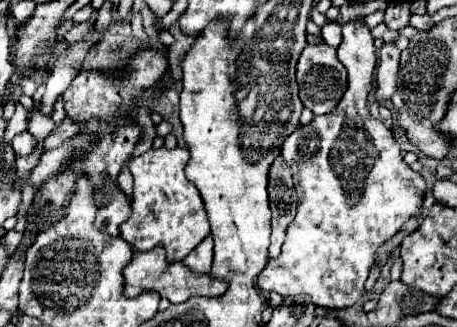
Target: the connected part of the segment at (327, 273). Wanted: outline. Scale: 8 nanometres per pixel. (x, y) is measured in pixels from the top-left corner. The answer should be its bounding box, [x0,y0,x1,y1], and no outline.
[257,16,427,308]

